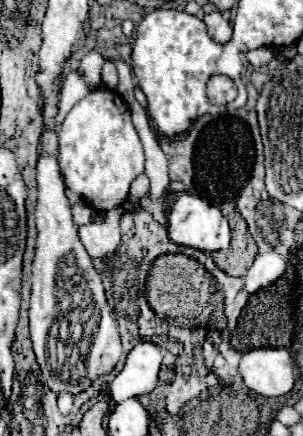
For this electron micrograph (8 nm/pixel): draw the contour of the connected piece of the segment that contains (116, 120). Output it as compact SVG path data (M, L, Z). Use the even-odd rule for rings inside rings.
M94 89L78 101L62 121L58 139L66 187L98 211L120 207L128 199L130 183L144 173L144 149L132 125L130 109L112 89Z

